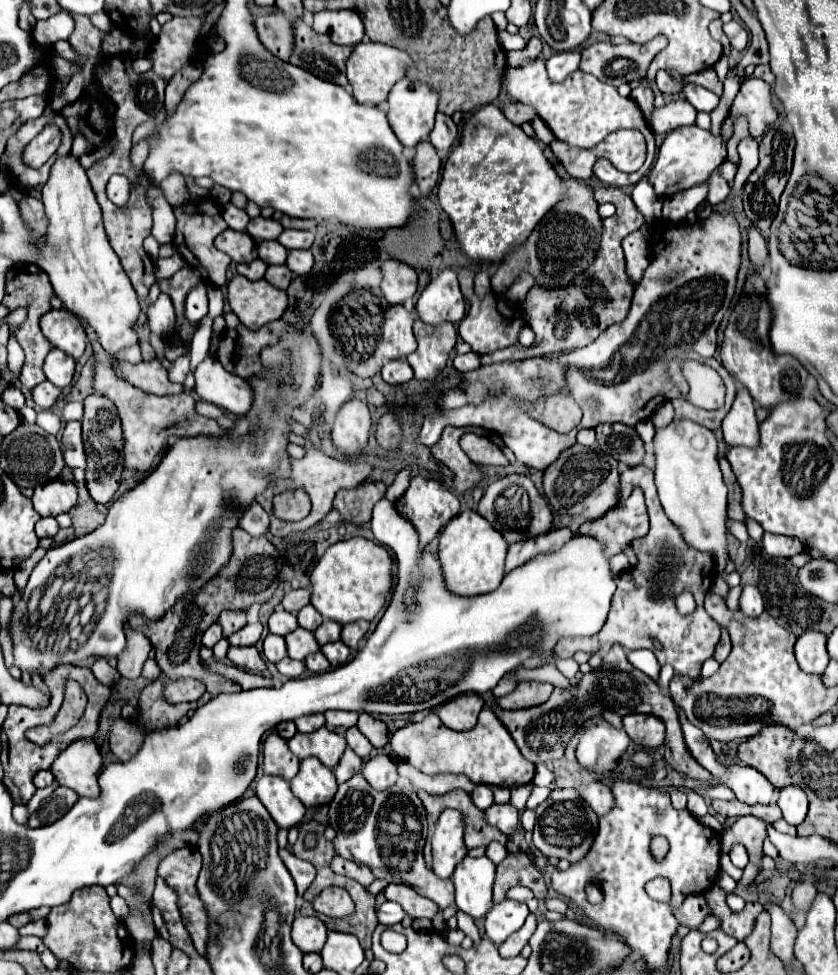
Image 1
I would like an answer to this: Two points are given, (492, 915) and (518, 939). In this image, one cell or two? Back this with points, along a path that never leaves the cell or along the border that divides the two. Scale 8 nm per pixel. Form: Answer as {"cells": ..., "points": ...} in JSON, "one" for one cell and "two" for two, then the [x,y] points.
{"cells":"two","points":[[498,946],[504,943],[514,931],[518,931],[526,922],[526,917],[531,912]]}

